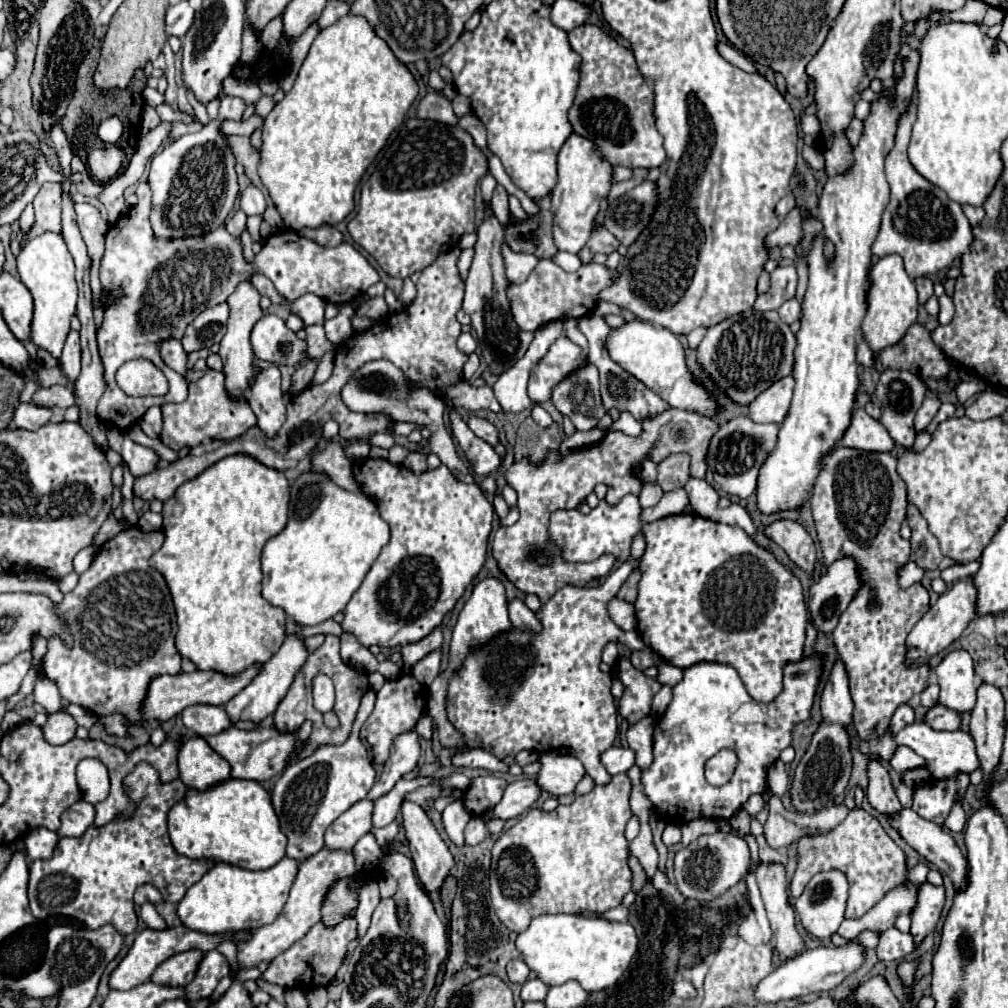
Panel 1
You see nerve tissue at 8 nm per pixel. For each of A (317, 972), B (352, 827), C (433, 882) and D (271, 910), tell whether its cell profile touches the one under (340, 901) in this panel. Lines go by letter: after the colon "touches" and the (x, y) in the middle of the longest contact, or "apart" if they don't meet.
A: touches (338, 921)
B: apart
C: apart
D: apart

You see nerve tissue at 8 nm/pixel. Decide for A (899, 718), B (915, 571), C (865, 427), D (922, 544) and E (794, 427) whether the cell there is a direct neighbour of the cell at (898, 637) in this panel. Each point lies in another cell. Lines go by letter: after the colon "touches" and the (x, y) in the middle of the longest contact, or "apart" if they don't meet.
A: touches (895, 711)
B: touches (896, 577)
C: touches (864, 450)
D: touches (910, 548)
E: touches (818, 469)

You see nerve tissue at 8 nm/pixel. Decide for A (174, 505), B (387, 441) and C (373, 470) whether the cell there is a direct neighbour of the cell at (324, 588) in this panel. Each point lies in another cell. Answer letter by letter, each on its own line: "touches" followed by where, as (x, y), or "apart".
A: touches (261, 554)
B: apart
C: touches (381, 548)

